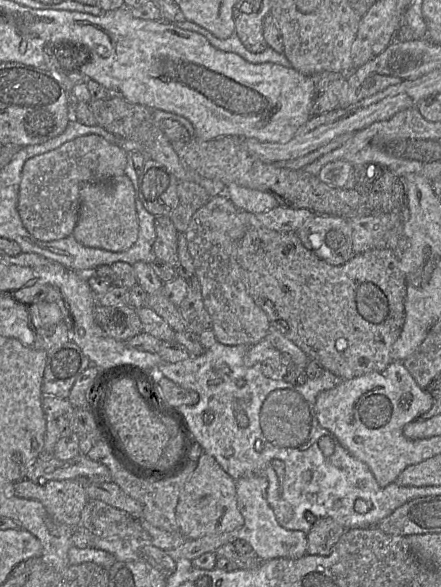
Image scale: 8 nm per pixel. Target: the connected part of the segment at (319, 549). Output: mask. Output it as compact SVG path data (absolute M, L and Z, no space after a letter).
M330 517L317 518L307 534L308 555L328 556L333 546L347 531Z

